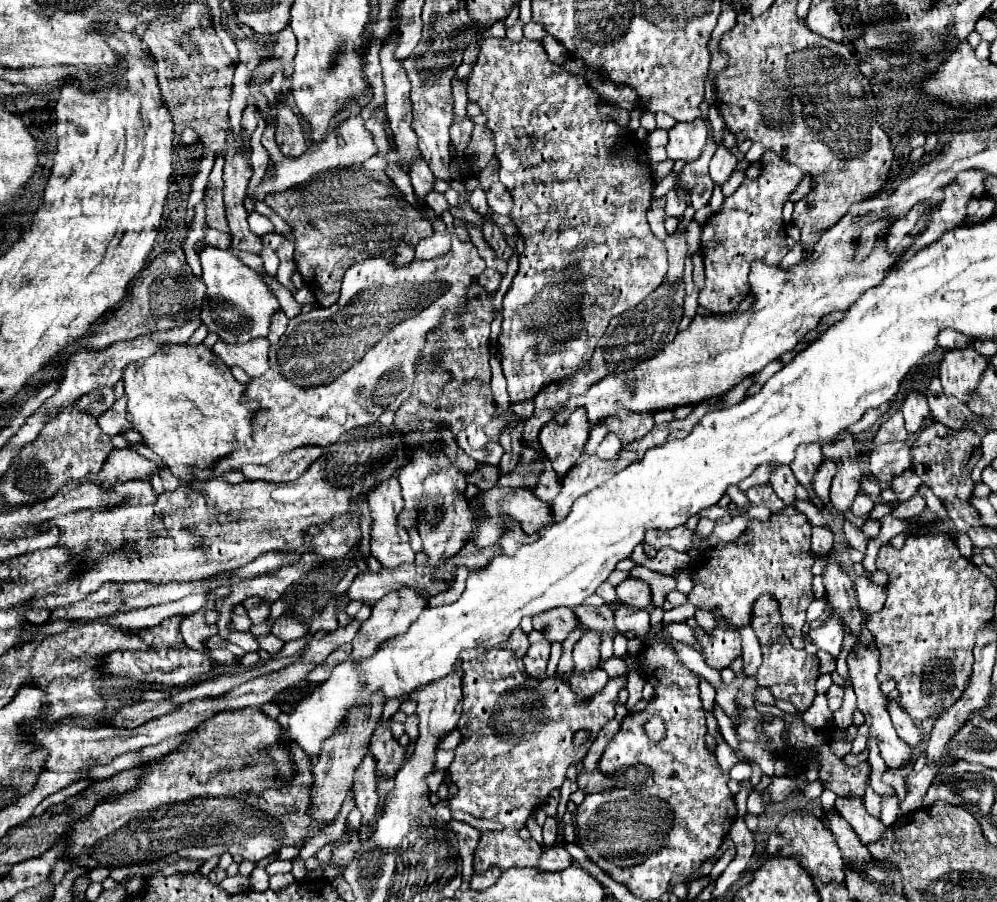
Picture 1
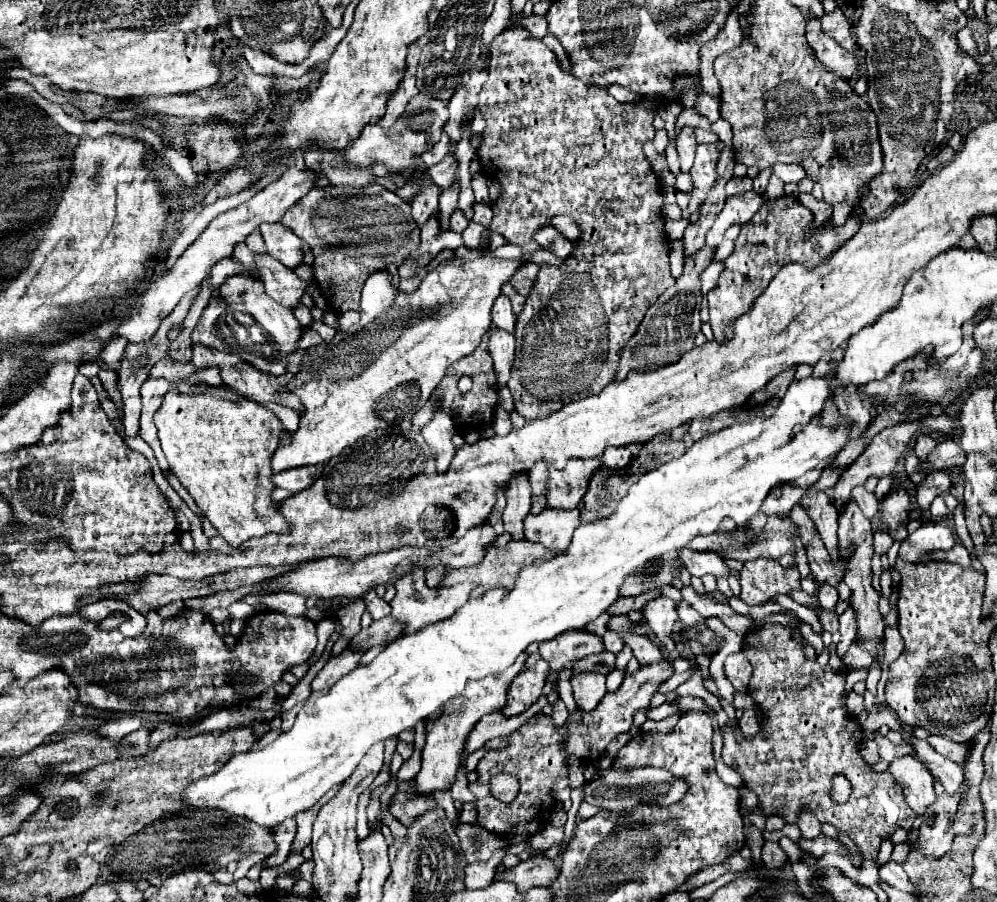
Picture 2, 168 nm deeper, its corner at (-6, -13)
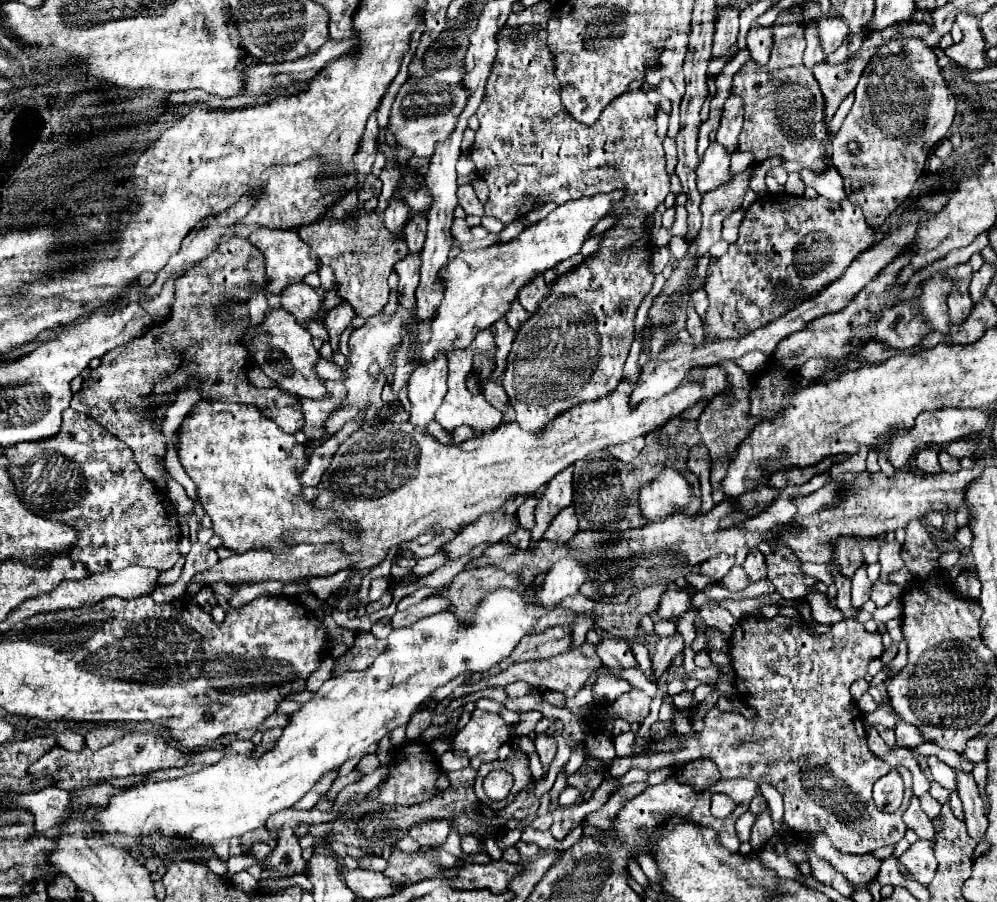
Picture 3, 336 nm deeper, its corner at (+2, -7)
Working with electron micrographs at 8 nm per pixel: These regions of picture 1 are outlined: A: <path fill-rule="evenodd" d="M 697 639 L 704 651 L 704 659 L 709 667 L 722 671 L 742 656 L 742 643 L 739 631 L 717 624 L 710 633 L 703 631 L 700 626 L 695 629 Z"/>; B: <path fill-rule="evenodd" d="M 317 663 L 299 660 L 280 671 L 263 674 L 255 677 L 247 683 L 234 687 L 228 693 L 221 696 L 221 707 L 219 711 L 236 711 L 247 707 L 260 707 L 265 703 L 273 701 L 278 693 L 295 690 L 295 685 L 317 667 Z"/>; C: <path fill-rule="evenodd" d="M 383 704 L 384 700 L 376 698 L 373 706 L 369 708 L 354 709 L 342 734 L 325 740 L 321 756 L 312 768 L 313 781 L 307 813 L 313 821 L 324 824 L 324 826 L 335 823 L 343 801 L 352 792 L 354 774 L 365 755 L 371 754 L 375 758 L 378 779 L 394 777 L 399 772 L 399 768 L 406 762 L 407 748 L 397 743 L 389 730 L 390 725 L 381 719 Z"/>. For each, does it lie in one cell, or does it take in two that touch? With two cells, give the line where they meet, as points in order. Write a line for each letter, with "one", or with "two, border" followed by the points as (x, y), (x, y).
A: one
B: one
C: two, border (381, 720), (376, 724), (371, 734), (368, 753)

